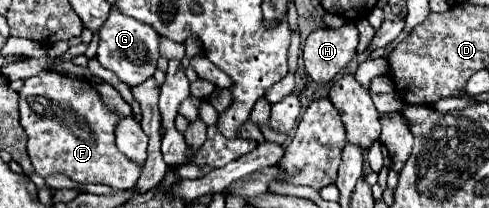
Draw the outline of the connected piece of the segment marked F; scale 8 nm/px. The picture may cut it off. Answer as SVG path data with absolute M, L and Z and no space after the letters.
M40 71L26 79L20 95L20 125L28 135L28 155L40 177L62 173L76 183L104 183L132 189L142 167L116 149L116 125L124 119L112 111L86 79L72 79L56 71Z

